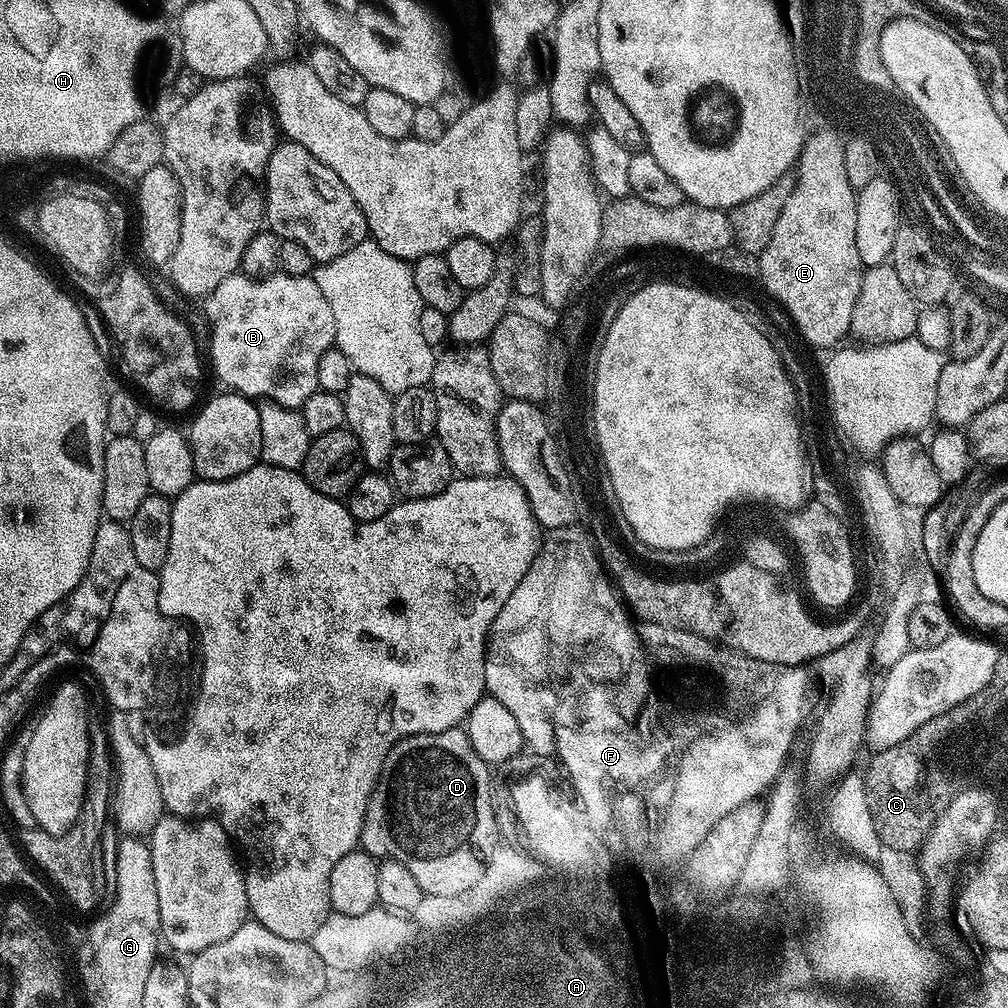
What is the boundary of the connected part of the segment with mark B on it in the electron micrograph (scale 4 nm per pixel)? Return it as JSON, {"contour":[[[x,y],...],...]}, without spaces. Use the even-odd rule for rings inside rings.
{"contour":[[[237,274],[222,278],[203,304],[204,312],[212,323],[212,364],[225,389],[249,398],[264,396],[260,398],[297,410],[304,405],[306,398],[310,398],[310,394],[318,391],[318,358],[335,345],[336,327],[330,302],[326,302],[322,290],[318,290],[315,278],[277,274],[264,280],[252,280]]]}

